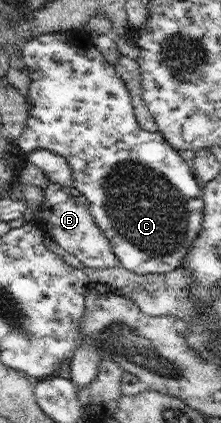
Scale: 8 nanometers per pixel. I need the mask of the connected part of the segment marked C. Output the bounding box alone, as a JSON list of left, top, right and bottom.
[16,28,204,274]

